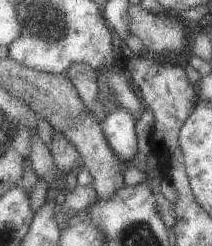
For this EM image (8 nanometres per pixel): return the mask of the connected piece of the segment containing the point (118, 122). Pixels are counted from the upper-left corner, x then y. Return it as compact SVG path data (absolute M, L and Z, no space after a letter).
M118 105L111 114L105 117L102 125L105 138L115 152L115 156L124 164L130 164L138 154L136 121L129 110Z

